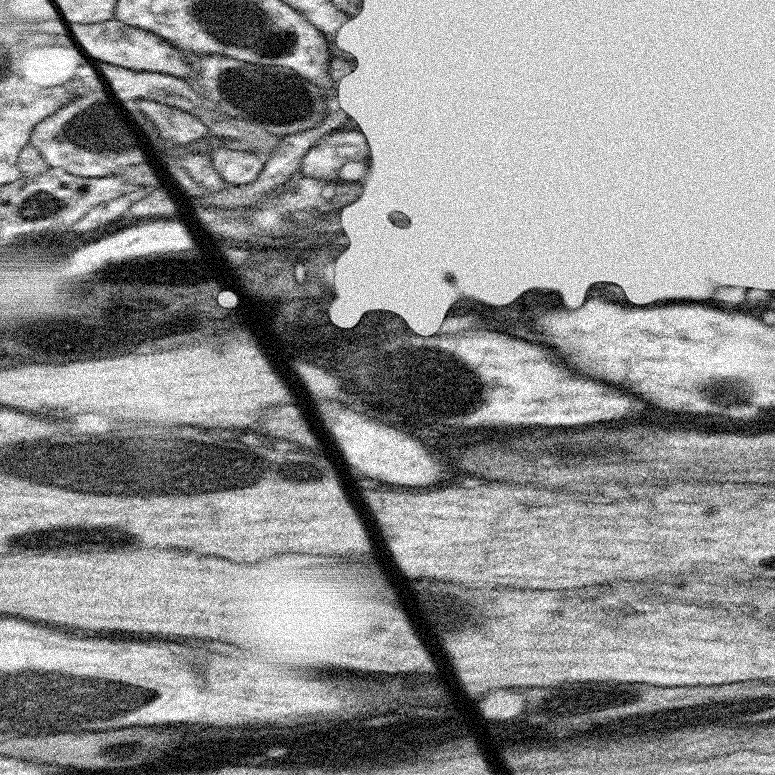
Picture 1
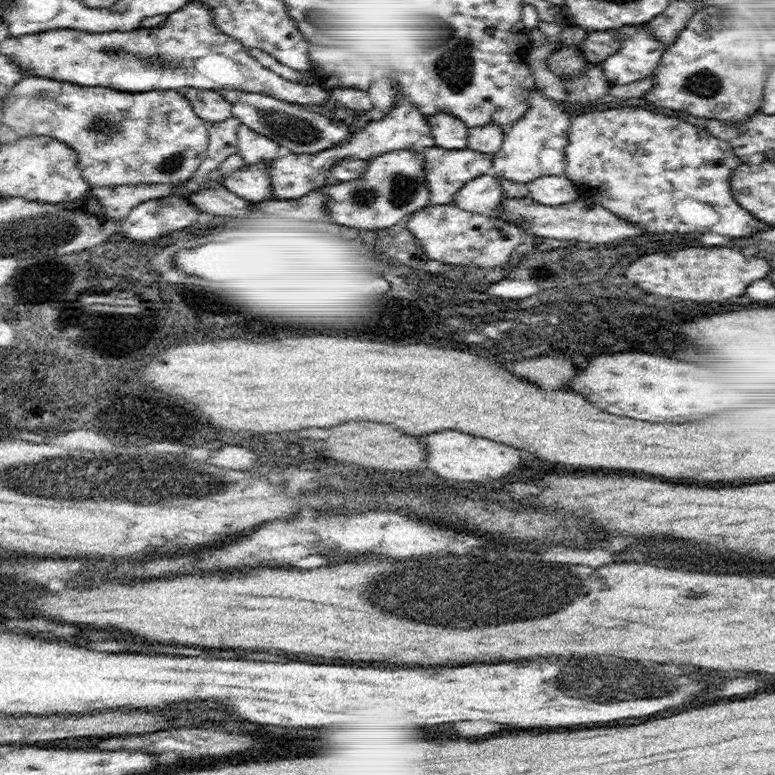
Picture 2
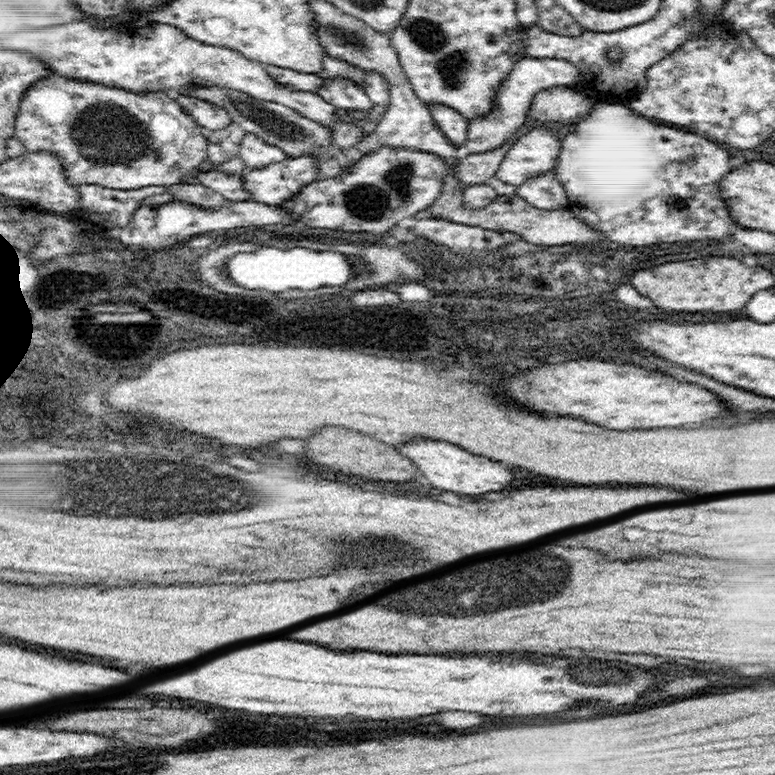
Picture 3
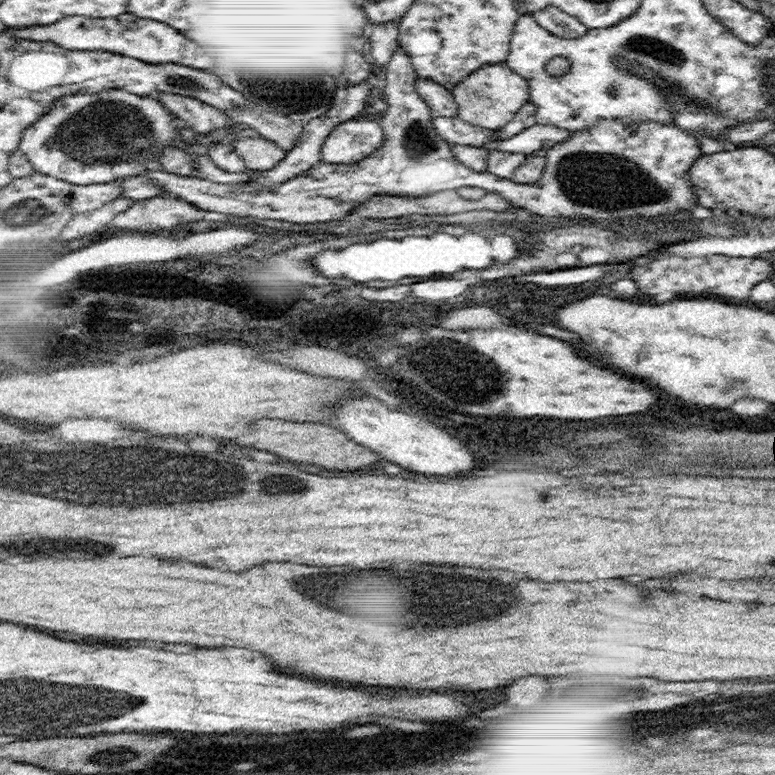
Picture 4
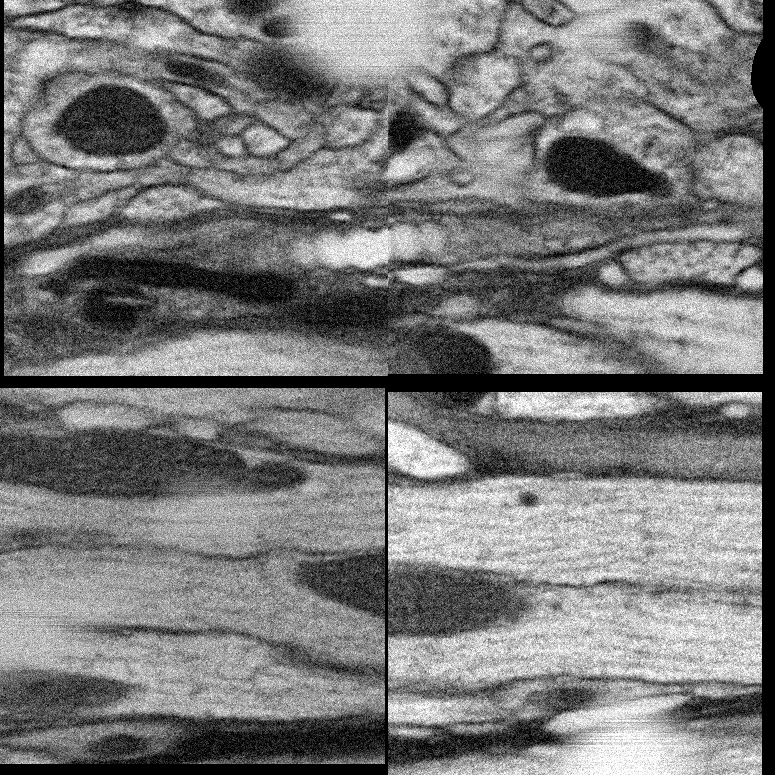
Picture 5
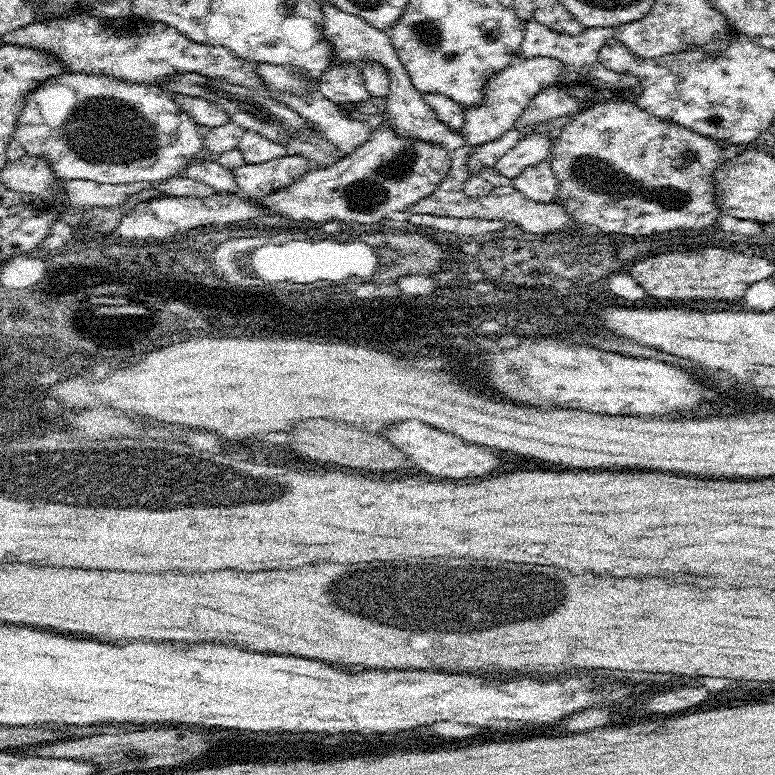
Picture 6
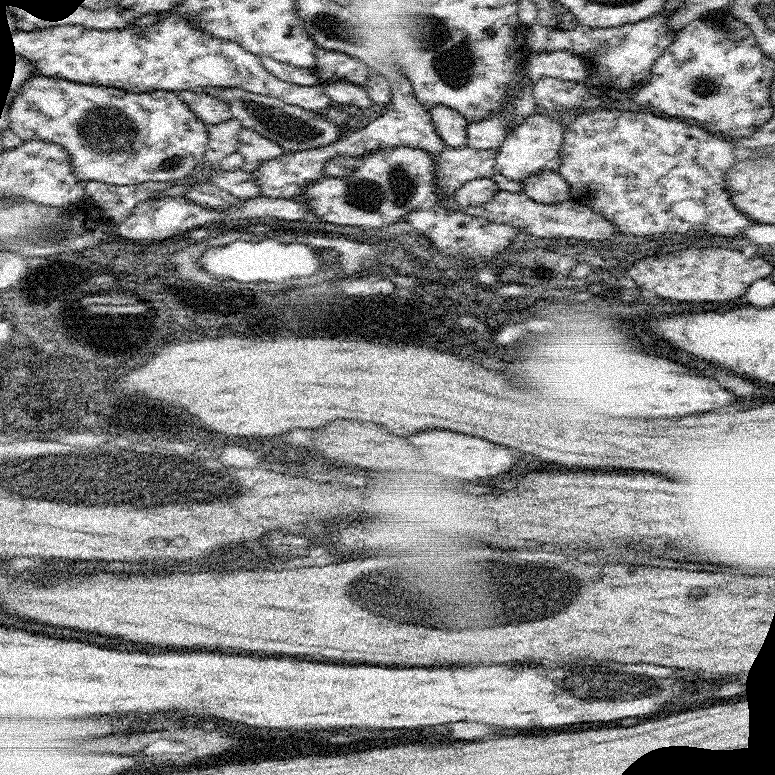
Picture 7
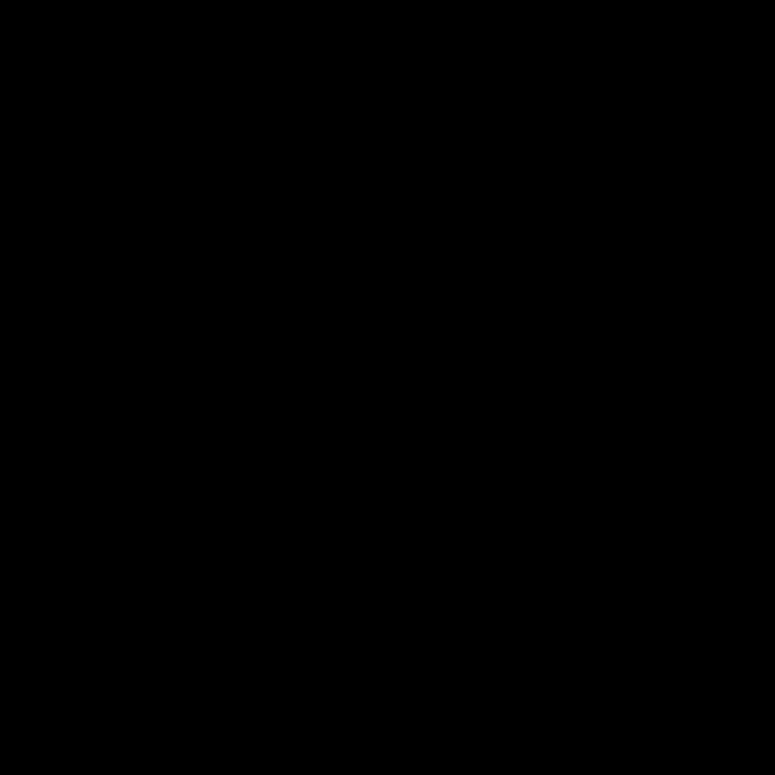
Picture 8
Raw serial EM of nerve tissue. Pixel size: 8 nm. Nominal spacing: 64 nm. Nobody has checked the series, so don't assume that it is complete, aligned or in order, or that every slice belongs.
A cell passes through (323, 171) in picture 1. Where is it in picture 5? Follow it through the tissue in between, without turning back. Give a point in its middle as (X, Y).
(344, 126)

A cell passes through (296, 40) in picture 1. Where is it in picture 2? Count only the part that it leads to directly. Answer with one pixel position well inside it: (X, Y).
(254, 11)

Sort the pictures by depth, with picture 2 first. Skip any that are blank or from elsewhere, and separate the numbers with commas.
2, 7, 3, 6, 5, 4, 1

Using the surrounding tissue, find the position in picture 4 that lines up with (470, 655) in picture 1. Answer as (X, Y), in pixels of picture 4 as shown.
(493, 641)

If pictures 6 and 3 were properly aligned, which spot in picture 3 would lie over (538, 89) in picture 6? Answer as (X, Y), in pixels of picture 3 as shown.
(539, 94)

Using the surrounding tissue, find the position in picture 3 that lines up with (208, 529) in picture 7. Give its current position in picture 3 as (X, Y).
(210, 538)

